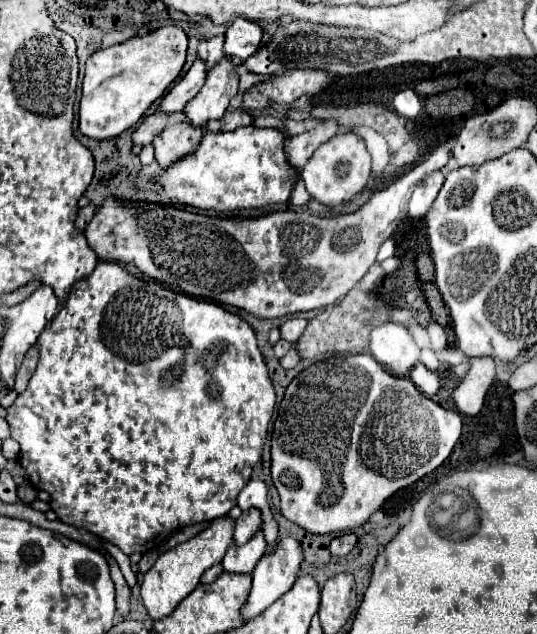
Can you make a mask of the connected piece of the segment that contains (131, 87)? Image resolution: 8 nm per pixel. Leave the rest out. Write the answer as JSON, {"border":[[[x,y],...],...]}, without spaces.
{"border":[[[162,26],[144,36],[134,36],[122,44],[94,52],[86,60],[86,70],[82,80],[82,100],[78,112],[82,134],[96,140],[108,140],[134,126],[140,120],[140,116],[146,112],[146,108],[154,100],[158,100],[164,94],[164,90],[178,78],[186,62],[186,46],[188,46],[188,36],[180,26]]]}

